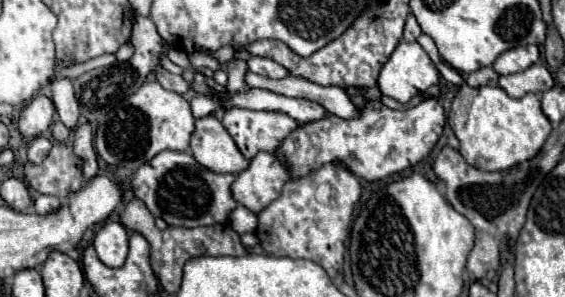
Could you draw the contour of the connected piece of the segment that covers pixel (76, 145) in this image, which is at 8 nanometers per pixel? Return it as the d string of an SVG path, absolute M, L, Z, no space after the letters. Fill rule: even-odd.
M79 125L73 135L73 149L83 159L83 175L85 179L91 179L97 175L97 153L93 147L93 131L91 125Z

